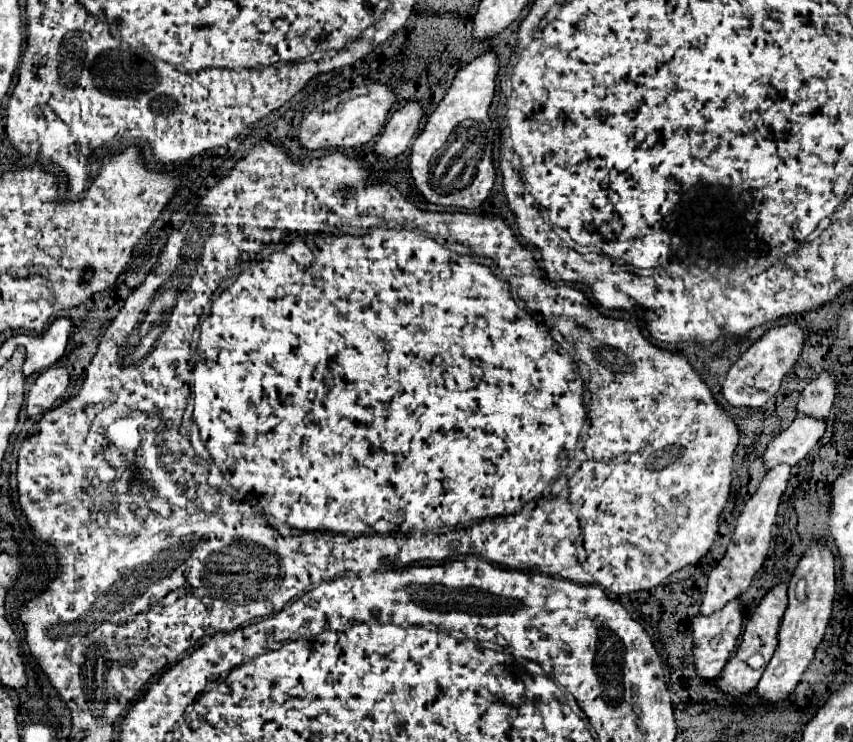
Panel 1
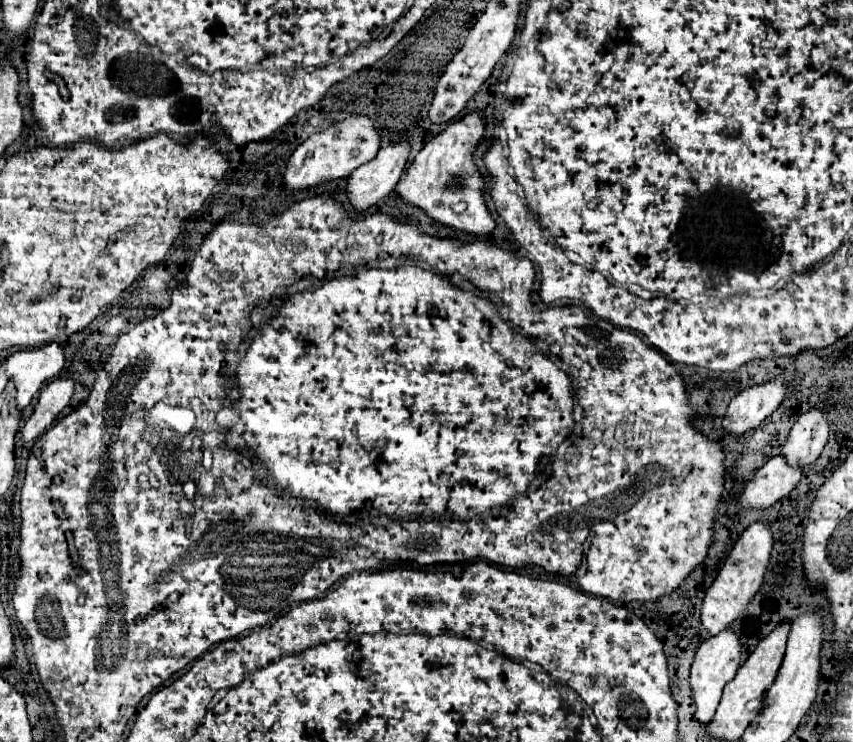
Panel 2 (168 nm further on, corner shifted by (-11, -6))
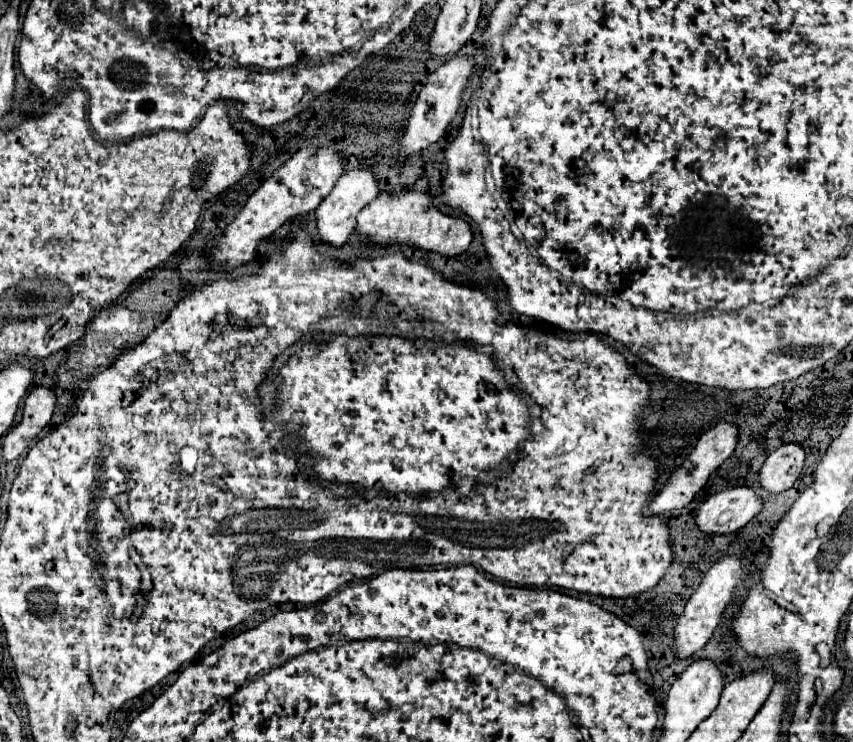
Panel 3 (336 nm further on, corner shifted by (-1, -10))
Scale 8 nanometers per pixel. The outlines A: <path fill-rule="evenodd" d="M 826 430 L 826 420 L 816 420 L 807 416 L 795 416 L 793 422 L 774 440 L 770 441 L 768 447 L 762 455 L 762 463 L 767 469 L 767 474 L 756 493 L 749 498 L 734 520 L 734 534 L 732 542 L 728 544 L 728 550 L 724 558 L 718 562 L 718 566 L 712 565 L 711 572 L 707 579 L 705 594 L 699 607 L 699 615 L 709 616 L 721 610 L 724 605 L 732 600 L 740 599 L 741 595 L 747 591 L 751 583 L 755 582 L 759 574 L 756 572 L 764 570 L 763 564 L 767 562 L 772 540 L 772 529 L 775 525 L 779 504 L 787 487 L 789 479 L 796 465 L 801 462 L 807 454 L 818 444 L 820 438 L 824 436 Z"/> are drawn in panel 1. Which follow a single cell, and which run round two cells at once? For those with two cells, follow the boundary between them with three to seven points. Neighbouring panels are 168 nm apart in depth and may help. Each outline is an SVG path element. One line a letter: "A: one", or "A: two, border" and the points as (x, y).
A: two, border (793, 468), (785, 463), (779, 463), (767, 471)

